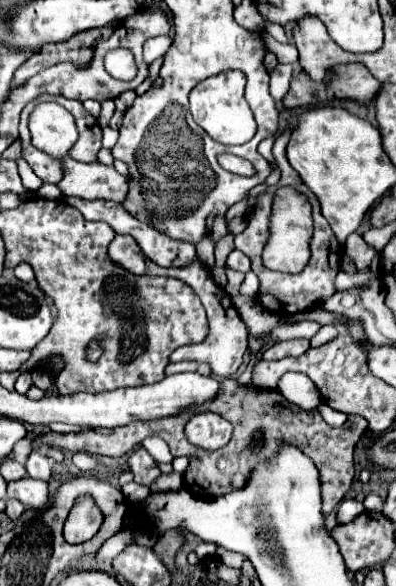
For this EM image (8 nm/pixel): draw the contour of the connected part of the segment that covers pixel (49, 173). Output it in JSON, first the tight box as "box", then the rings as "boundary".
{"box":[19,105,62,183],"boundary":[[[27,105],[21,111],[21,121],[19,121],[19,139],[21,139],[21,155],[23,159],[31,165],[31,169],[35,171],[35,175],[43,182],[58,183],[62,176],[61,160],[55,159],[45,153],[31,153],[31,137],[29,137],[29,129],[27,129],[27,121],[31,111],[35,109],[35,105]]]}

